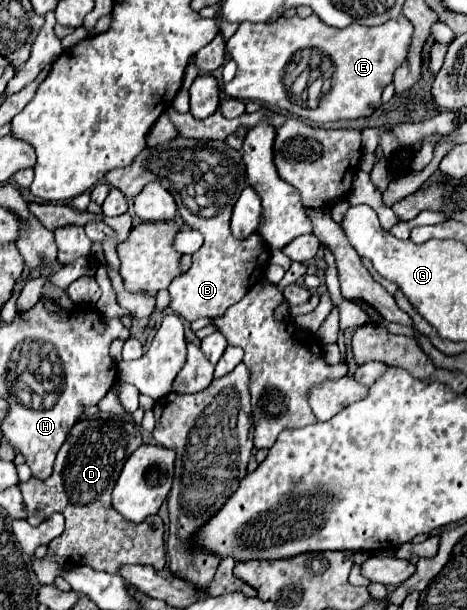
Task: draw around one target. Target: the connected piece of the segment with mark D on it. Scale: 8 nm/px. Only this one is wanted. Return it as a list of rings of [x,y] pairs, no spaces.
[[[84,418],[74,424],[70,430],[66,442],[62,444],[56,462],[54,472],[46,480],[30,478],[26,484],[20,484],[24,504],[28,510],[28,522],[30,524],[42,524],[52,516],[54,512],[64,514],[66,518],[66,530],[62,536],[54,538],[50,542],[50,552],[70,560],[72,564],[86,564],[90,568],[98,568],[104,572],[118,574],[122,566],[128,564],[144,564],[154,566],[156,570],[162,570],[166,566],[166,550],[164,550],[164,524],[160,516],[148,516],[140,526],[126,522],[112,506],[110,506],[110,492],[116,484],[116,478],[126,462],[126,458],[132,454],[132,424],[120,422],[114,418]]]

